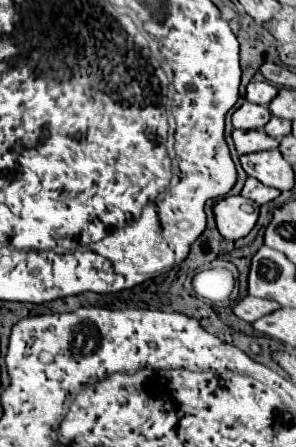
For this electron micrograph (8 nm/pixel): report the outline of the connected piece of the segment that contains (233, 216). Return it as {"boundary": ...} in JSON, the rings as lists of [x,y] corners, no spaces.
{"boundary":[[[241,195],[225,197],[213,207],[213,213],[217,229],[225,239],[241,239],[255,227],[259,205]]]}

